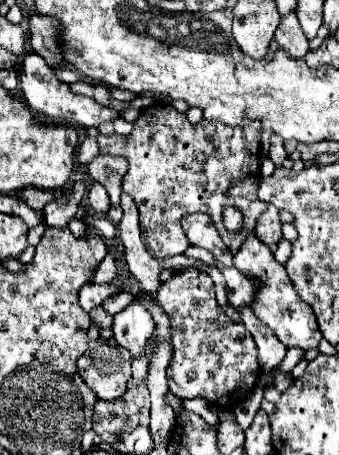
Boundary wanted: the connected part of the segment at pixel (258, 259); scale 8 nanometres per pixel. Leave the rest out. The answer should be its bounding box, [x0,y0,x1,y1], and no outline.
[233,234,323,350]

